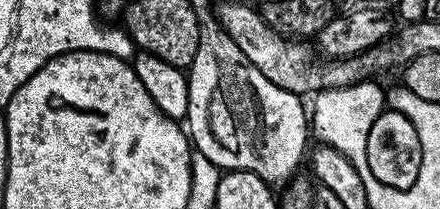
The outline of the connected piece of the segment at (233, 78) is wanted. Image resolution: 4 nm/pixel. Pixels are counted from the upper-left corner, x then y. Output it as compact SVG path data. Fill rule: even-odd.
M206 17L199 18L198 24L200 25L199 32L199 44L197 45L196 57L193 58L193 65L188 69L187 79L189 81L189 101L188 101L188 113L185 117L186 129L191 140L193 148L200 154L212 161L219 170L222 171L248 171L256 173L263 181L271 185L285 184L289 182L295 176L295 171L302 159L305 158L308 146L306 143L308 137L310 138L310 117L308 109L303 105L305 103L303 98L299 95L292 93L290 90L281 89L278 85L272 84L272 81L268 80L268 77L264 76L264 73L260 72L260 69L253 65L252 61L245 57L241 52L240 47L233 41L232 37L228 36L226 30L220 25L216 17L210 17L210 20L206 20Z

